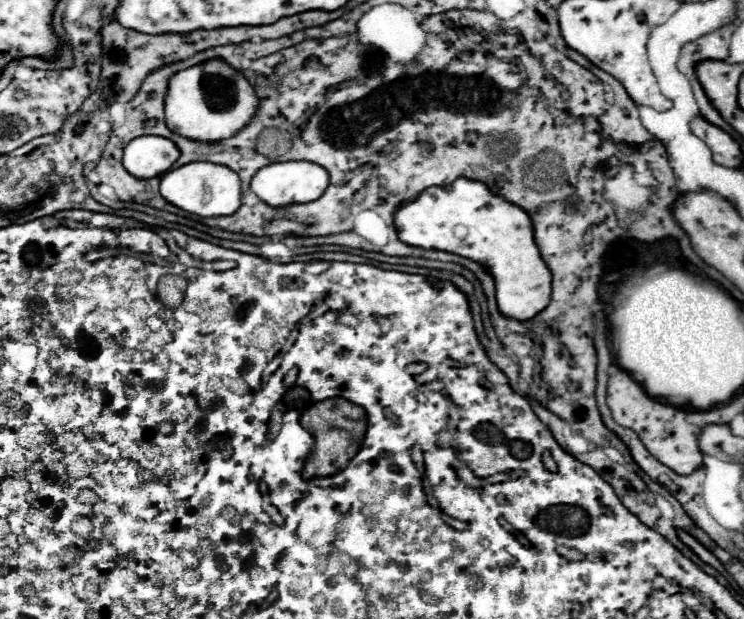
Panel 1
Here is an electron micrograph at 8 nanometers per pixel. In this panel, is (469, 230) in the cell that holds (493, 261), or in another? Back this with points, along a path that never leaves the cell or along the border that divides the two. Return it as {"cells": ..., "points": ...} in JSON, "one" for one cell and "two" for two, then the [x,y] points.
{"cells":"one","points":[[481,245]]}

